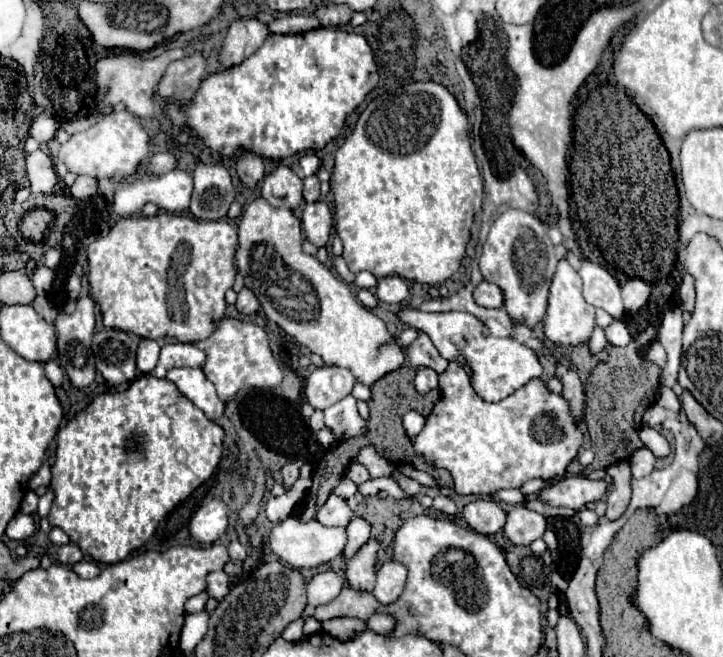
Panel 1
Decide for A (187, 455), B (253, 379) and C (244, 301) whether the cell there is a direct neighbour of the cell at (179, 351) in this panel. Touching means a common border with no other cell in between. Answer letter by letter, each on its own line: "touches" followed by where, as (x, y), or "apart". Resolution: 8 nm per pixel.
A: touches (158, 377)
B: touches (203, 352)
C: apart

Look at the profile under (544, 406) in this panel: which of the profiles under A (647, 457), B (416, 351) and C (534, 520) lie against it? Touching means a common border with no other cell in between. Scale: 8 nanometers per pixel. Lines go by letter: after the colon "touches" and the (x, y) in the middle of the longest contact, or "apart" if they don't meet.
A: apart
B: touches (444, 370)
C: apart

